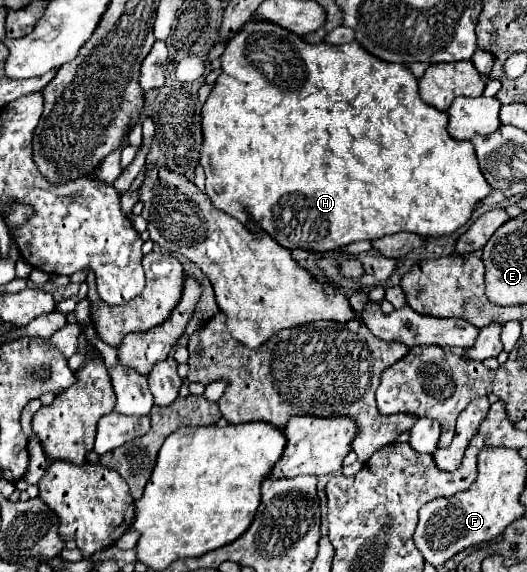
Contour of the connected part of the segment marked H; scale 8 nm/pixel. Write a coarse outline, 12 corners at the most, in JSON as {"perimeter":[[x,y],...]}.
{"perimeter":[[249,19],[205,193],[287,249],[491,193],[407,65]]}

